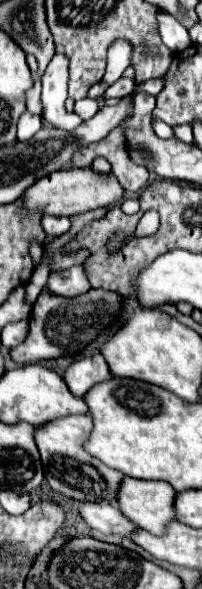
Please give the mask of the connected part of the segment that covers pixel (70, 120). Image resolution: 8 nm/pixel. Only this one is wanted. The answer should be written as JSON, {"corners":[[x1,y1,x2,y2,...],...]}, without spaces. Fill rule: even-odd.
{"corners":[[55,54,53,60,49,62,45,74,43,74,43,92,41,92,41,102,43,102,43,120,53,124,55,128,61,130,73,130,77,128,77,114,71,114,65,110,65,100,67,100,67,58,63,54]]}

